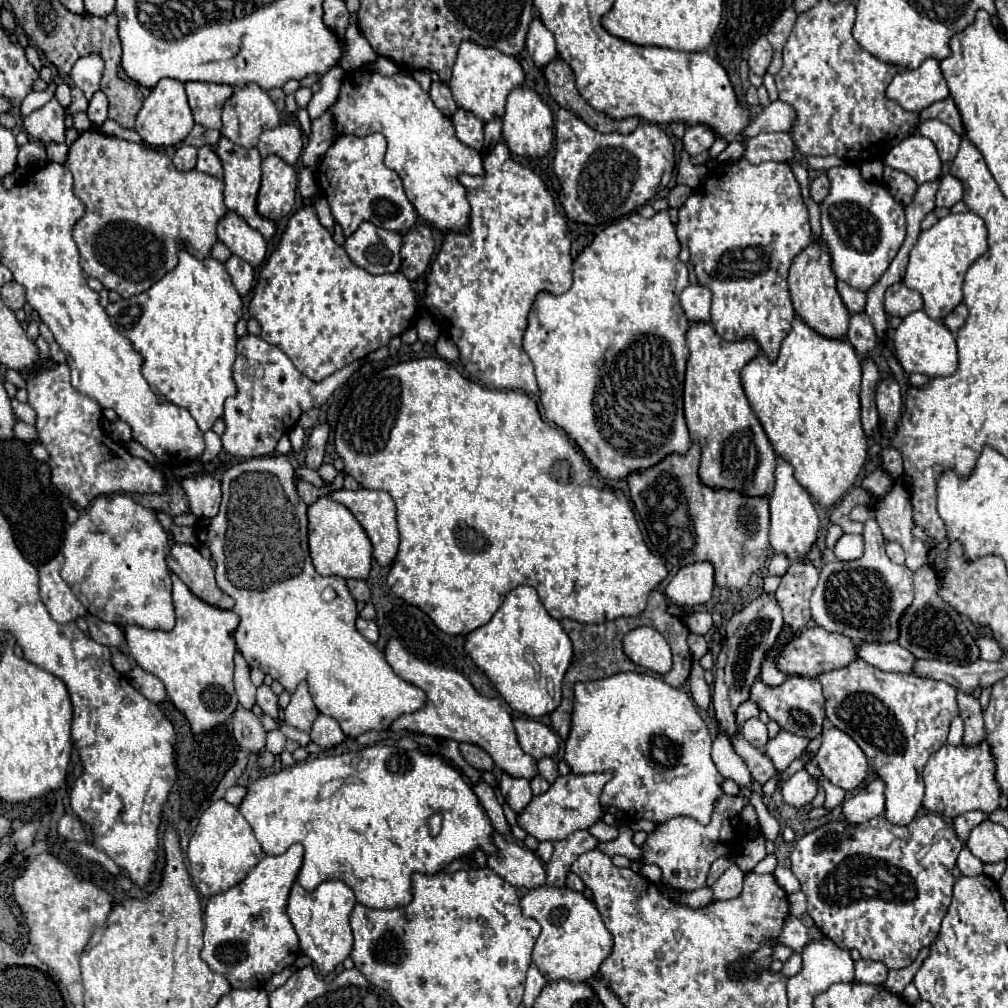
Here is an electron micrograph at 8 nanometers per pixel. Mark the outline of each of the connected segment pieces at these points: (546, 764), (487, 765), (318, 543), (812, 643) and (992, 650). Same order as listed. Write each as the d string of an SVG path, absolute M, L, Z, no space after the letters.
M544 757L544 759L538 759L536 765L538 765L538 773L540 773L544 779L548 779L550 783L554 783L554 779L558 777L556 763L554 763L550 757Z
M460 743L460 751L462 751L464 759L466 759L474 769L488 769L488 771L494 769L492 757L490 757L482 747L472 745L472 743Z
M328 495L320 497L314 505L308 507L308 541L310 555L316 571L320 575L338 575L344 579L368 579L372 567L372 545L366 537L362 525L354 515Z
M806 627L802 631L802 635L798 635L794 641L790 641L784 647L782 657L778 659L778 669L784 673L797 674L804 677L818 677L820 673L828 671L830 661L832 661L832 669L840 669L850 665L852 661L856 661L856 645L852 639L838 635L838 633L828 633L822 627Z
M978 637L976 639L978 647L980 647L980 657L986 659L986 661L998 661L1002 657L1002 649L998 647L998 643L994 639L984 639L984 637Z

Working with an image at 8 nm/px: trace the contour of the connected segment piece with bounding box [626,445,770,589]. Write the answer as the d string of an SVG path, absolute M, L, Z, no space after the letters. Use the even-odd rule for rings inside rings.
M692 445L686 455L668 455L658 465L628 475L626 481L632 501L642 523L646 523L644 527L652 545L664 561L672 567L708 561L714 565L714 581L718 587L742 589L750 575L756 573L768 557L768 499L744 497L736 491L714 491L702 485L698 477L698 461L700 447Z

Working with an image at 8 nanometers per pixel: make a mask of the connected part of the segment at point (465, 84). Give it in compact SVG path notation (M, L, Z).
M462 41L448 87L460 109L474 113L482 123L488 123L504 115L508 93L520 87L522 83L524 83L524 69L514 57L504 55L498 49L480 47L472 41Z

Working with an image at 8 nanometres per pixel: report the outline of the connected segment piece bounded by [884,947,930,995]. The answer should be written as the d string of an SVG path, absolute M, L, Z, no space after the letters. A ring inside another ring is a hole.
M924 947L920 953L918 953L918 959L914 959L914 963L910 967L904 967L904 969L896 969L896 971L890 971L884 987L896 995L900 995L904 991L904 987L912 981L912 977L916 975L920 963L926 959L926 955L930 953L930 947Z

